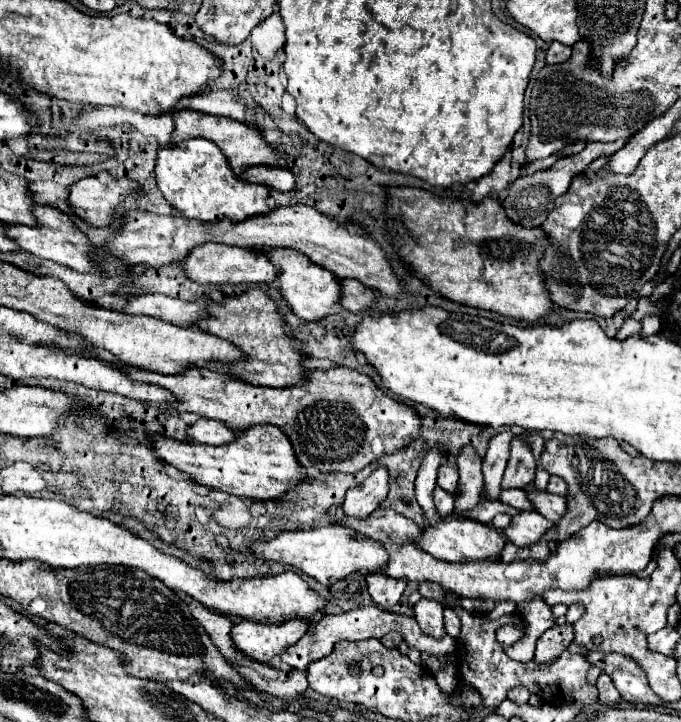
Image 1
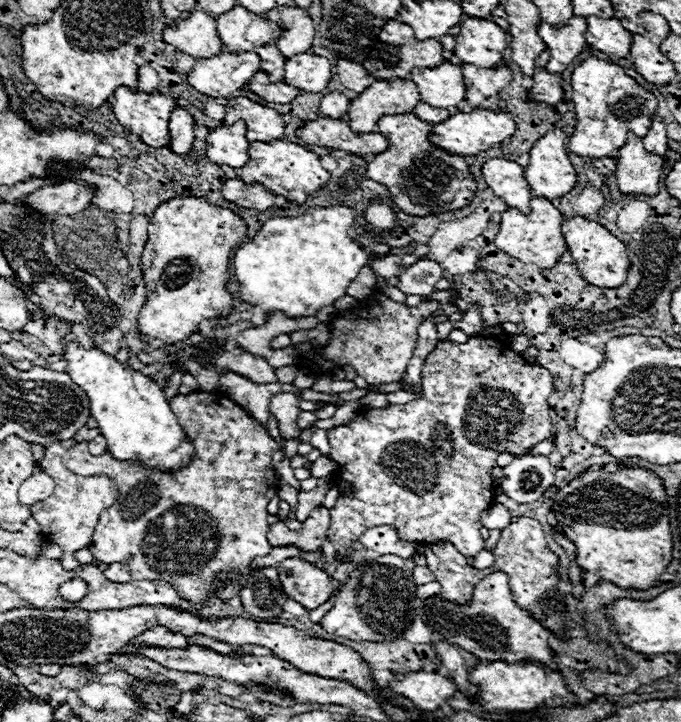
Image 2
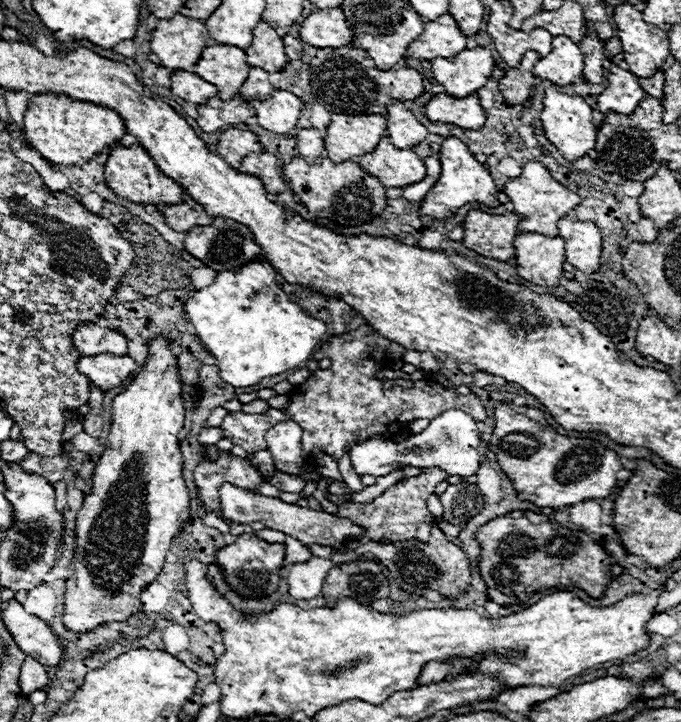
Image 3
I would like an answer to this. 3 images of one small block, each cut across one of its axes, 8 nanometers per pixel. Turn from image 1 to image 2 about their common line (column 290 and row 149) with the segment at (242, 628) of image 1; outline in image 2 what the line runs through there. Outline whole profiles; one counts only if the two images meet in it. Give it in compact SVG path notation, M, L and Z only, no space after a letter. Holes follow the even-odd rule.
M628 132L624 148L618 150L616 184L622 194L644 194L656 196L660 176L664 172L664 158L650 154L642 146L642 138Z

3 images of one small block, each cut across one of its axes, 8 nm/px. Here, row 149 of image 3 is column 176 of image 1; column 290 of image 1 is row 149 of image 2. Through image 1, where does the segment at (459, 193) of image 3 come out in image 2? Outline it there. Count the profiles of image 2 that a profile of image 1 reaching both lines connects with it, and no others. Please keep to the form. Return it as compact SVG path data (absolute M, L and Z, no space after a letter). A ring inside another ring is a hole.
M476 108L472 112L458 112L458 114L446 118L444 122L436 124L430 132L430 142L434 142L436 146L440 146L452 154L476 156L478 152L484 152L484 150L492 148L494 144L500 144L506 138L510 138L514 134L514 130L516 130L516 124L514 124L514 116L510 112L492 112L492 110Z

